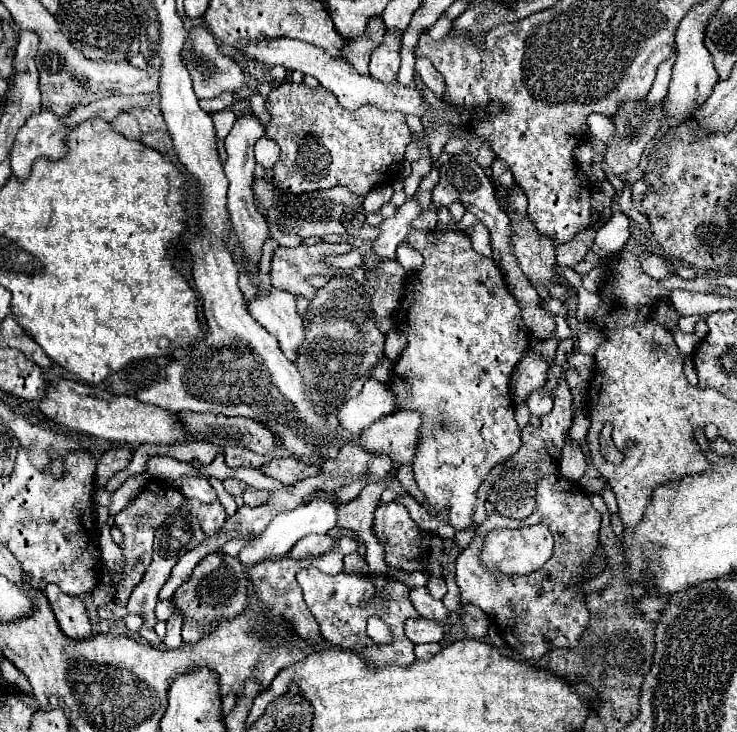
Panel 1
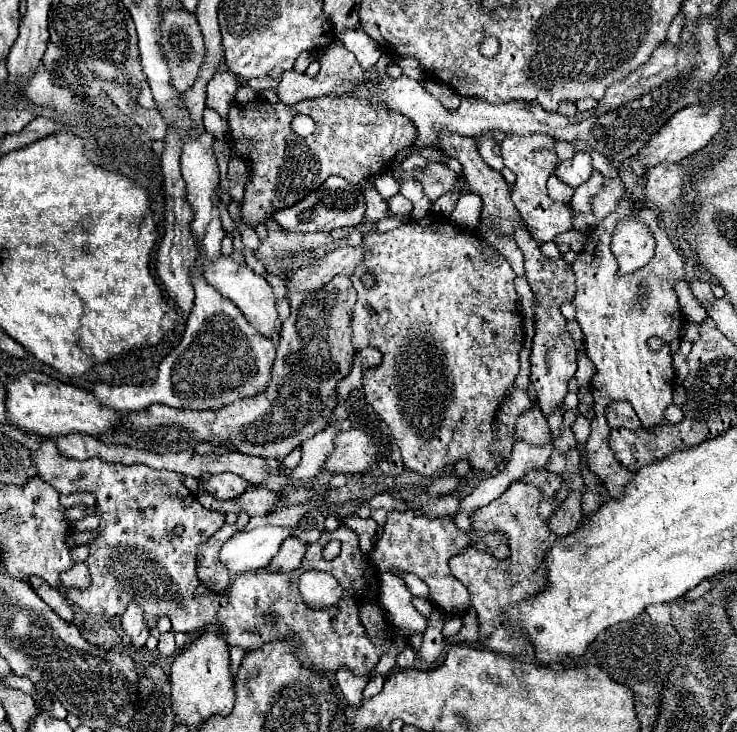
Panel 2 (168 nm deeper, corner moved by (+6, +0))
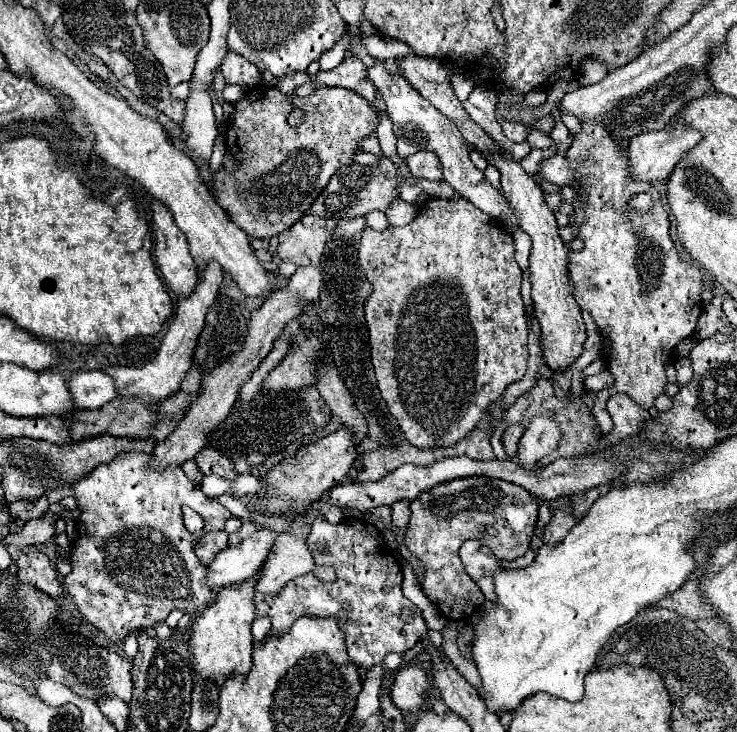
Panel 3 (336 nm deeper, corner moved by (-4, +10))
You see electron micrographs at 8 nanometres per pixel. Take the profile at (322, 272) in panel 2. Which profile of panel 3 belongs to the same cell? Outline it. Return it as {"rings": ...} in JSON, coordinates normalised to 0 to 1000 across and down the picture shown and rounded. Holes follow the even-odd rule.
{"rings":[[[419,361],[419,363],[408,363],[400,369],[400,374],[392,380],[389,391],[368,399],[362,404],[362,410],[357,413],[357,418],[351,423],[341,426],[341,443],[338,443],[338,459],[332,464],[332,475],[327,481],[322,481],[319,486],[313,486],[311,495],[294,500],[275,522],[273,522],[273,533],[270,541],[265,544],[265,549],[256,555],[251,571],[246,574],[243,585],[224,601],[216,604],[208,615],[208,634],[216,639],[218,637],[229,637],[229,634],[248,634],[256,626],[265,626],[267,615],[275,615],[275,609],[281,609],[281,596],[286,596],[286,590],[294,585],[297,577],[303,577],[322,544],[322,533],[324,527],[341,514],[341,508],[351,500],[351,495],[365,484],[370,464],[379,459],[379,454],[384,451],[384,445],[403,434],[411,423],[411,413],[430,413],[433,402],[438,393],[438,377],[433,369],[433,361]]]}

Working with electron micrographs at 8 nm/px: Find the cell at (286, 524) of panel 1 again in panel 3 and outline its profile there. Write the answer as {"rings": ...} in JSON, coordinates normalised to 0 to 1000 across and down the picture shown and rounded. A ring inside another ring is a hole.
{"rings":[[[349,721],[322,746],[308,746],[303,754],[297,754],[297,760],[292,760],[292,765],[284,770],[281,781],[281,795],[286,803],[300,803],[341,790],[343,781],[357,773],[373,735],[376,727],[370,721]]]}

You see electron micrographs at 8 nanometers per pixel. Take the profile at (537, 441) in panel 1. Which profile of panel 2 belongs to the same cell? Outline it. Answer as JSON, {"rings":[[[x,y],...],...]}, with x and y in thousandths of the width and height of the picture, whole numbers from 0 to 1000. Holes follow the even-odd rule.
{"rings":[[[707,303],[699,311],[696,325],[701,331],[701,339],[710,344],[712,377],[726,402],[726,421],[723,421],[726,459],[723,459],[723,475],[720,475],[720,486],[718,486],[720,525],[729,533],[729,546],[731,546],[731,557],[734,557],[737,568],[745,568],[764,549],[764,544],[769,538],[769,522],[783,505],[783,495],[780,495],[783,475],[777,470],[775,456],[767,448],[769,437],[758,423],[761,415],[775,413],[780,404],[780,374],[761,350],[748,355],[734,347],[731,331],[718,320],[718,311],[712,309],[712,303]]]}

